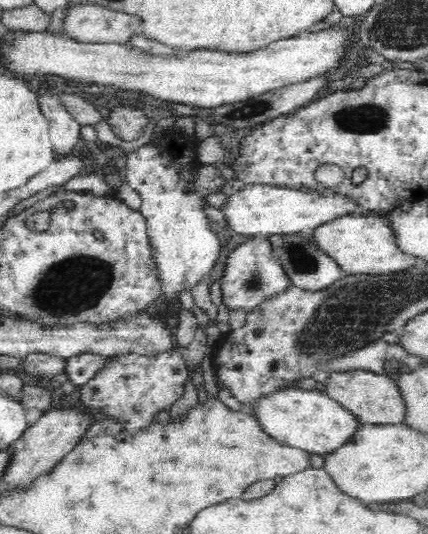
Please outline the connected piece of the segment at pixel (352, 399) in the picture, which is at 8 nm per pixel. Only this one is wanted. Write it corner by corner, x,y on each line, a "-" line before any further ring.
333,371
324,385
323,393
349,411
361,425
394,425
403,420
403,399
395,382
386,376
367,371

